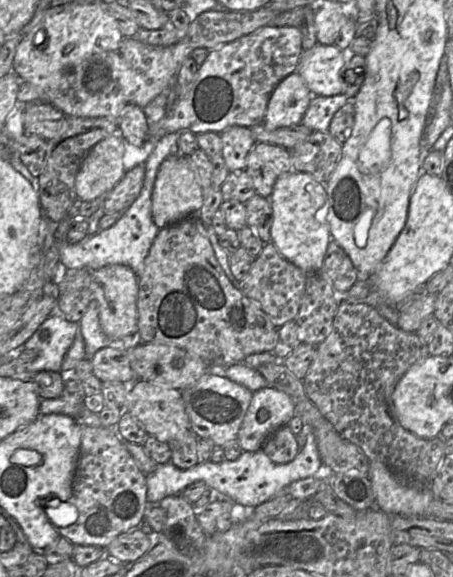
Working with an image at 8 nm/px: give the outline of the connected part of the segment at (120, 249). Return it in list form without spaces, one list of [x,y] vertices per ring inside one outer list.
[[[177,132],[169,133],[156,141],[153,151],[144,162],[145,176],[140,194],[115,224],[93,235],[88,234],[76,244],[57,242],[59,260],[63,269],[86,268],[98,270],[107,265],[121,264],[129,266],[138,278],[142,275],[145,259],[160,230],[152,219],[151,196],[156,174],[164,159],[172,155],[179,155],[178,136],[179,133]]]

